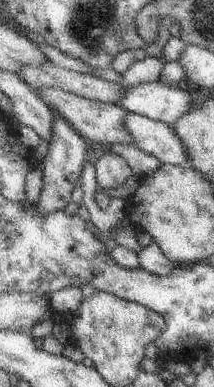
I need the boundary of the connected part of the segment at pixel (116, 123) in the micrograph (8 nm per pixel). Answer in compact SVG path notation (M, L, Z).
M36 88L36 94L40 94L42 102L48 106L50 112L58 114L60 118L64 118L64 122L70 122L74 128L74 132L78 132L82 138L85 138L90 146L99 146L100 144L114 144L124 143L132 145L132 136L126 132L124 128L124 118L128 114L129 110L123 109L113 104L106 104L95 100L88 100L88 98L82 98L77 94L64 92L63 90L56 88Z

